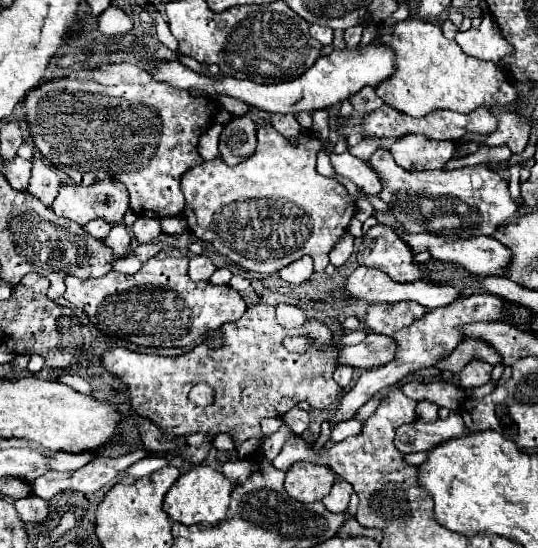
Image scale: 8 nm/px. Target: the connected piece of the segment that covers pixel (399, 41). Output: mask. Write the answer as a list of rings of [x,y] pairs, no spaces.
[[[419,19],[397,21],[393,25],[385,25],[381,35],[375,35],[371,43],[391,47],[397,65],[397,71],[375,87],[377,97],[411,117],[423,117],[433,109],[469,113],[479,105],[505,107],[507,103],[517,101],[515,87],[497,69],[497,65],[465,55],[455,41],[445,39],[439,25]]]

